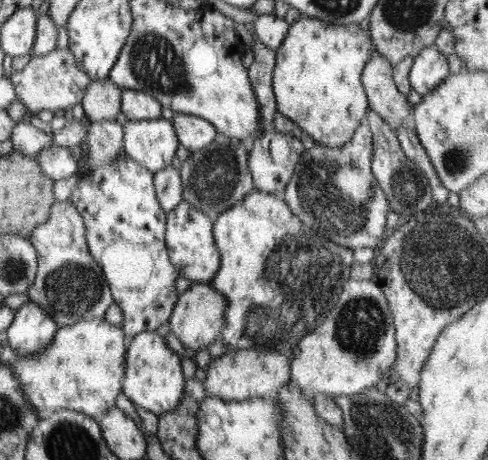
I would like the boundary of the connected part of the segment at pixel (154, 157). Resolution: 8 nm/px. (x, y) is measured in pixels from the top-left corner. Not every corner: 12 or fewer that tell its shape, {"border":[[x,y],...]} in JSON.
{"border":[[164,118],[123,126],[126,156],[153,173],[172,166],[179,146]]}

